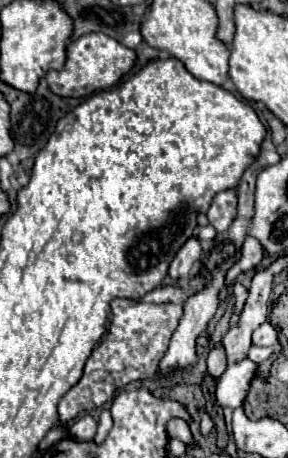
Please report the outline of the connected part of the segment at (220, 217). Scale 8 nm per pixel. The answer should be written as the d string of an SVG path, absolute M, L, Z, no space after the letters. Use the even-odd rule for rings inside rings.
M224 190L216 194L206 216L216 232L224 232L228 224L236 218L236 190Z

